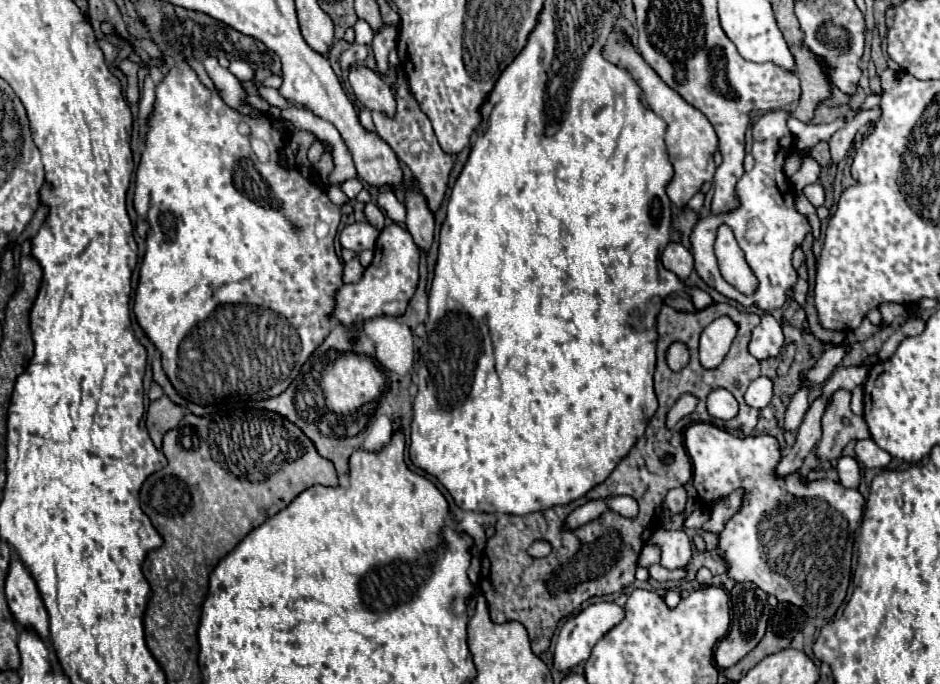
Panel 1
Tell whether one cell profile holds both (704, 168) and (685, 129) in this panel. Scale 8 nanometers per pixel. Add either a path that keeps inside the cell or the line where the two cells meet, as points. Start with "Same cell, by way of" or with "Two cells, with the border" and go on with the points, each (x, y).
Same cell, by way of (697, 149)

